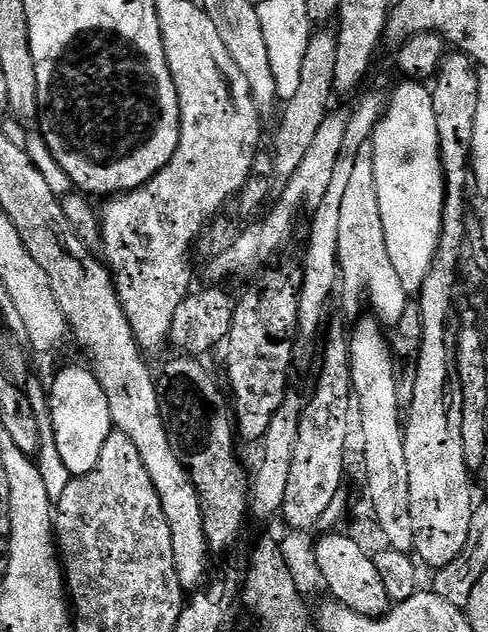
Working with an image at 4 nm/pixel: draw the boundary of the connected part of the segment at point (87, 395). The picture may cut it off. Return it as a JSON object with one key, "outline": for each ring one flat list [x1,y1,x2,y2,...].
{"outline":[[68,366,56,374,52,388,47,391,47,409,52,418,54,440,62,463,72,476,89,474,102,456,102,444,114,433,110,404,102,384,98,384,91,369,80,366]]}

